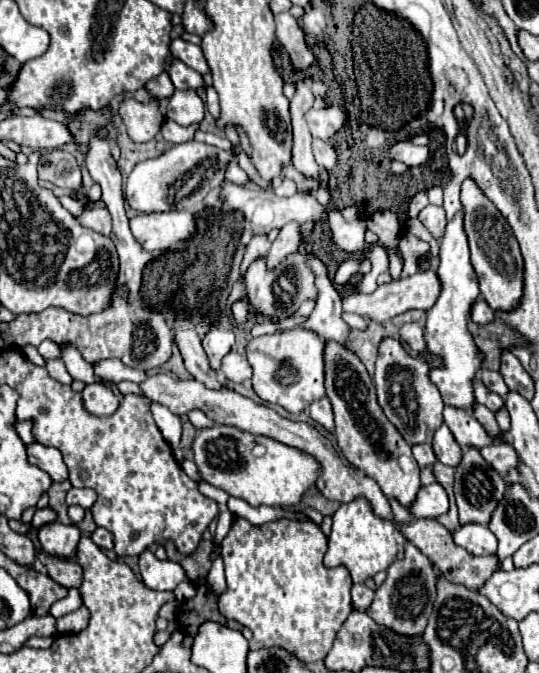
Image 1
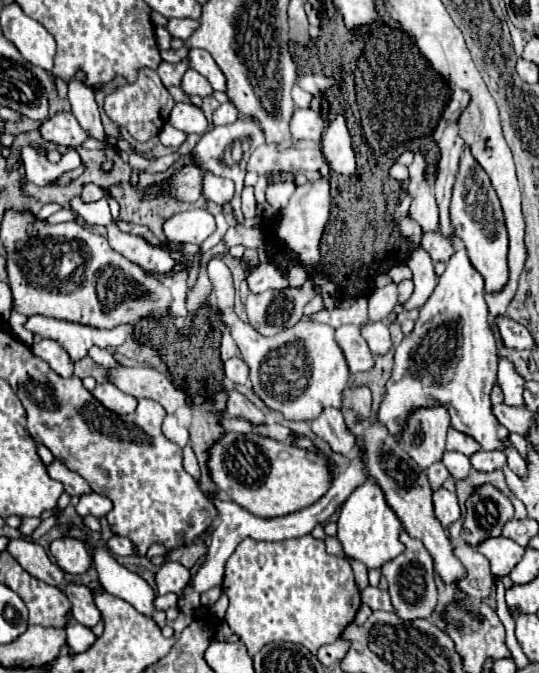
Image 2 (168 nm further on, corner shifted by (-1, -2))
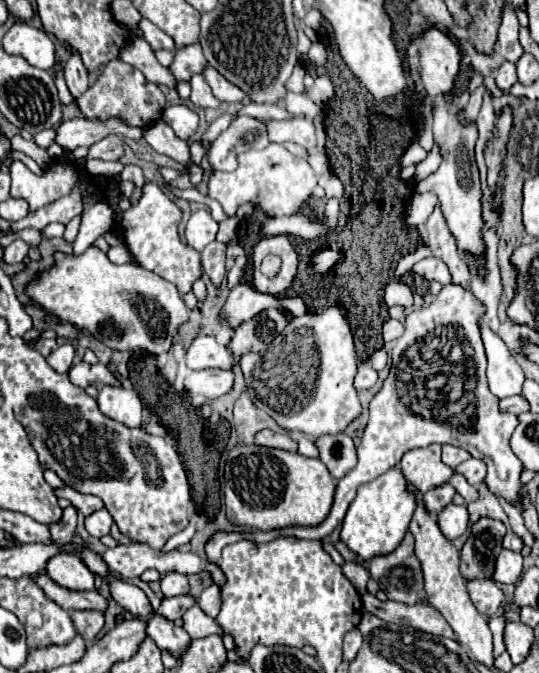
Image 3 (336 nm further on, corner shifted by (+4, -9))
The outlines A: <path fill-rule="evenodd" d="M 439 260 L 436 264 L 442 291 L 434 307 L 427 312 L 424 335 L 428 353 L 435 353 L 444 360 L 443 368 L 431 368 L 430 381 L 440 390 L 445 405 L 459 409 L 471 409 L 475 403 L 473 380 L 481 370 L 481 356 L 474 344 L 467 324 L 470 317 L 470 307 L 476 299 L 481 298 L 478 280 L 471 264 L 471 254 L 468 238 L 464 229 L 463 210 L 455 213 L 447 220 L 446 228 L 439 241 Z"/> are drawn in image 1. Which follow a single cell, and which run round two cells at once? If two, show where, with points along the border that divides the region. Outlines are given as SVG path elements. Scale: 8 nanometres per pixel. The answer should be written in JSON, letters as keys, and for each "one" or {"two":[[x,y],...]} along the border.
{"A":"one"}

